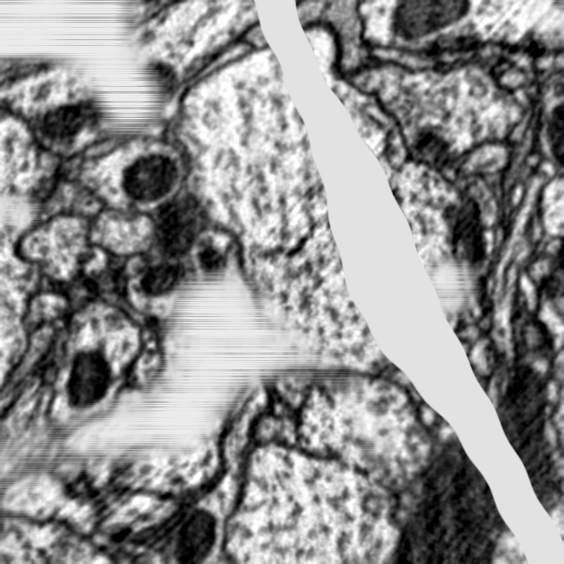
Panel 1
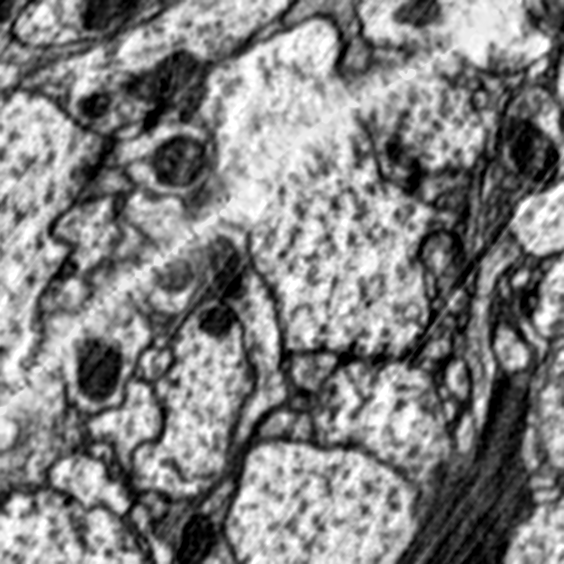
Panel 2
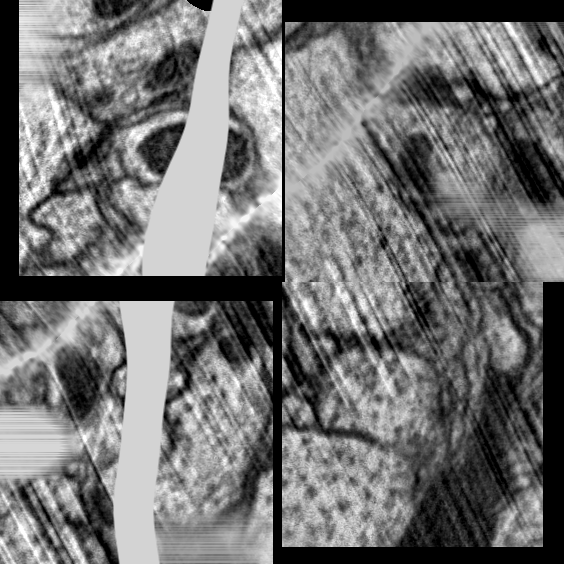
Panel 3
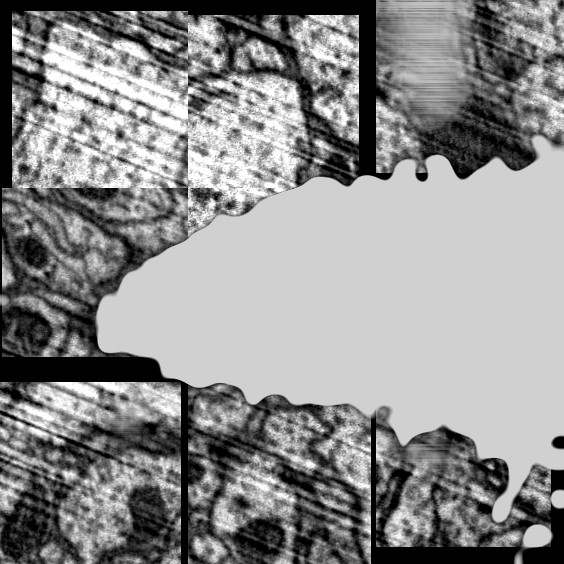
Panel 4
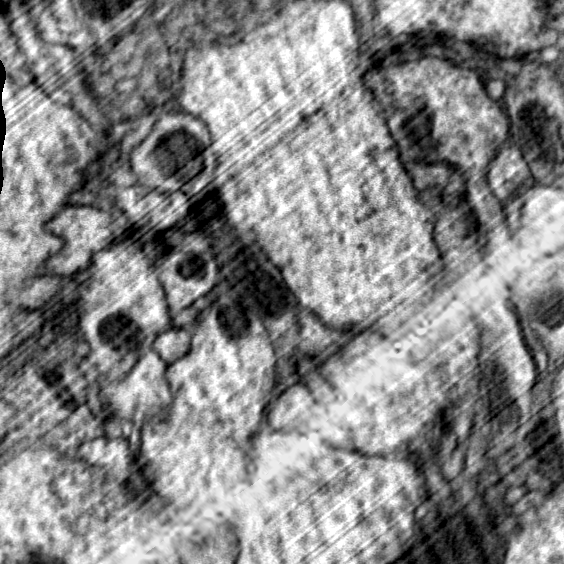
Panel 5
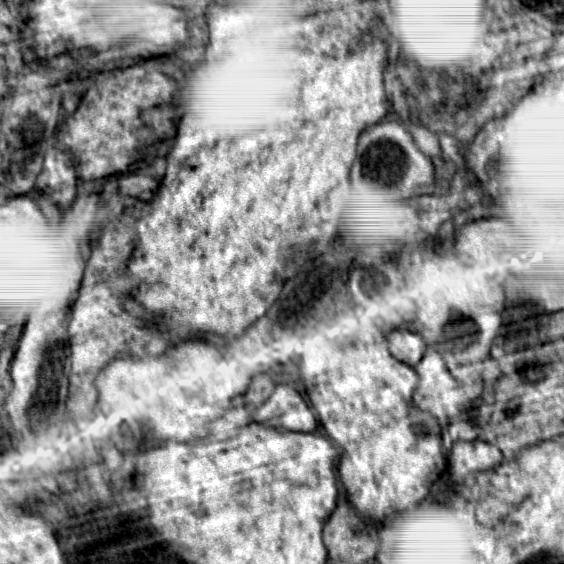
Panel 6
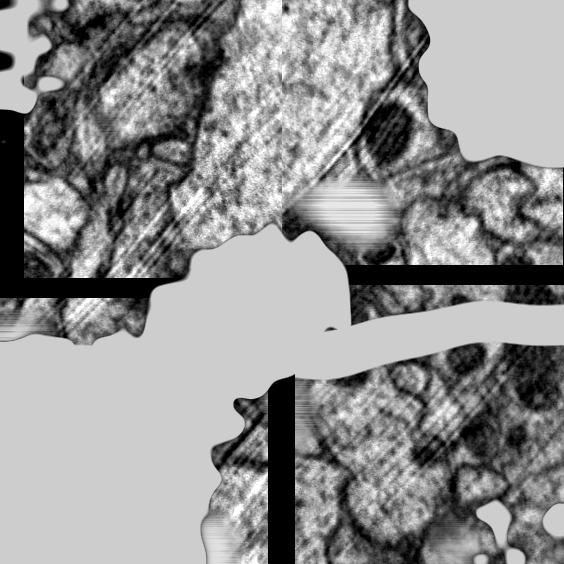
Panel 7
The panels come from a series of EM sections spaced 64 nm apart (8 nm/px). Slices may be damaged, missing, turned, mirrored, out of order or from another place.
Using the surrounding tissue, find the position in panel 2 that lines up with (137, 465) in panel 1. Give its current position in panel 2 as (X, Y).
(150, 460)

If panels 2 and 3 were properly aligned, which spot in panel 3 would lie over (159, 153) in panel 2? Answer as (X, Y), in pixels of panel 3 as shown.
(156, 141)

